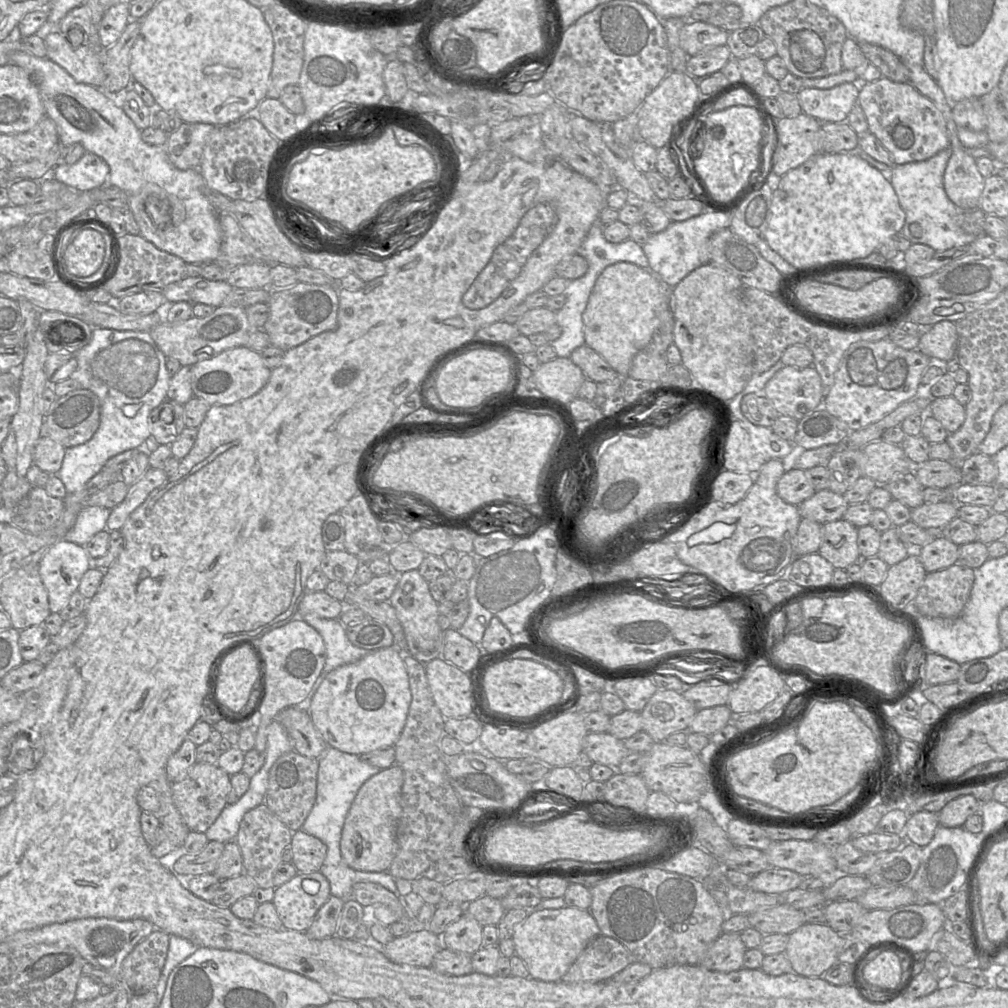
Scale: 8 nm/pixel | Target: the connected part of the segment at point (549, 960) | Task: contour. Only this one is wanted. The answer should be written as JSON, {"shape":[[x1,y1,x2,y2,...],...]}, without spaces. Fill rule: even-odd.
{"shape":[[564,906,530,910,524,921,516,927,512,940,515,954,523,960,531,978,557,982,562,980,588,943,600,934,598,924,589,910]]}

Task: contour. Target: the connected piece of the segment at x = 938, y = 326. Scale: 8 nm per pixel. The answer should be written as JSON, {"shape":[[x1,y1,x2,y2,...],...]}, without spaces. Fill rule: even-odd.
{"shape":[[943,320,923,329,917,350,930,358,948,361,955,357,957,344,955,323]]}

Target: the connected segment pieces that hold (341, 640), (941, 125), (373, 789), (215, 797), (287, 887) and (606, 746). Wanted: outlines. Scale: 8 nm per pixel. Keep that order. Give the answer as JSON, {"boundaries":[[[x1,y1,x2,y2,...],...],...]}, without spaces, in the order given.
{"boundaries":[[[308,613,300,618,320,633,326,647,326,660,320,675,317,677,305,700,296,705,308,712,312,696,330,671,339,666,356,662,374,650,366,650,355,646,349,640,346,628,339,619,323,618,315,613]],[[883,76,873,82,862,82,859,90,857,101,866,116,869,132,890,152,894,165,927,160,950,146,942,113,909,82,894,82]],[[398,764,381,769,359,788,344,821,340,851,346,864,359,871,388,871,398,850,396,829,401,814,403,771]],[[194,763,185,777,171,784,172,799,189,831,205,833,227,805,230,775,216,764]],[[319,871,310,874,297,873,291,880,275,888,272,903,276,908,284,929,306,932,318,910,330,896,329,881]],[[589,732,584,739,583,751,593,762,615,769,628,753,623,740,614,737,609,732]]]}

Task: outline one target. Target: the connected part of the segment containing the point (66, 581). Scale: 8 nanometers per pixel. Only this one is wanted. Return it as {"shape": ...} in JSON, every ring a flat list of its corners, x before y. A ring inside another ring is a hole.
{"shape":[[62,539,48,549,39,562,39,573,48,591,51,612,59,613,68,605,70,597,78,590,83,575,91,567,92,560,87,554,84,545]]}

